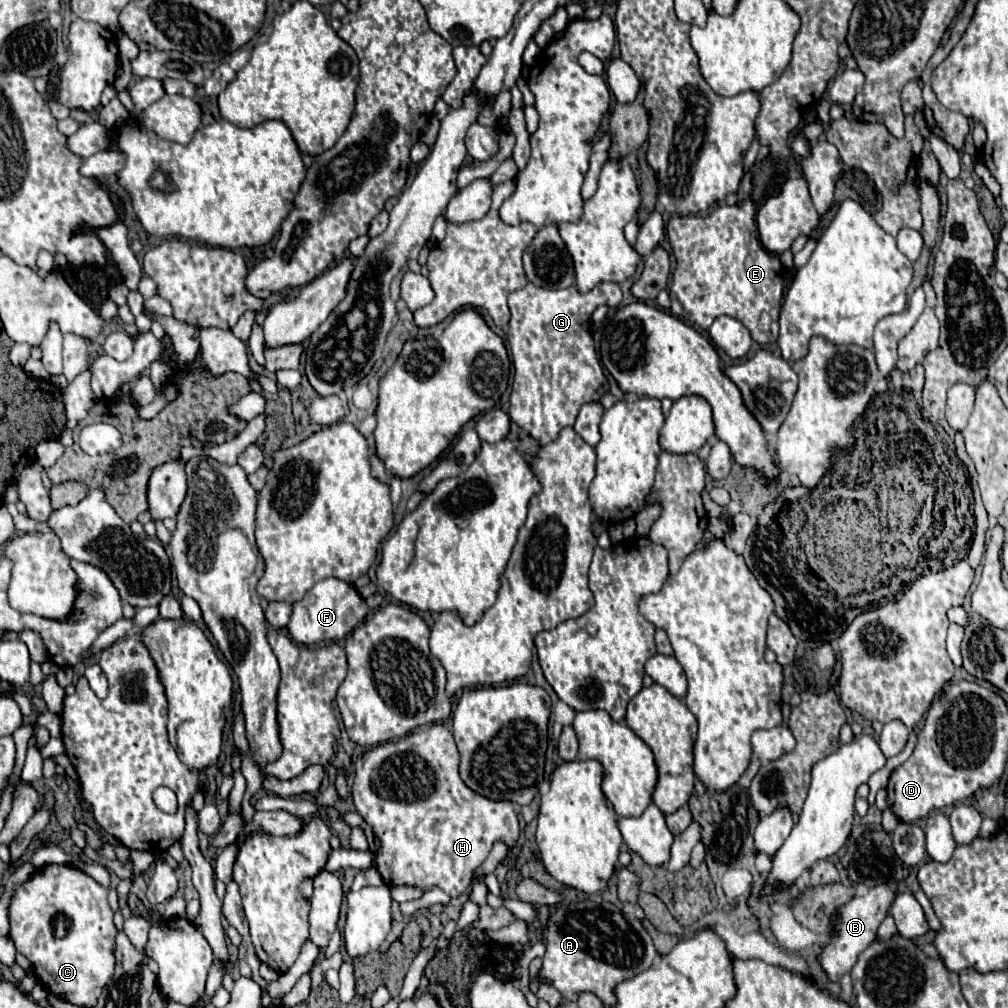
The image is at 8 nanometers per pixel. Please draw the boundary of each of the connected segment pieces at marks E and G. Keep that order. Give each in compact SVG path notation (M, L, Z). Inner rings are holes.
M750 197L742 205L718 205L716 209L710 211L710 215L700 217L700 215L686 215L686 217L674 217L668 223L668 239L674 251L676 267L672 273L672 283L670 283L670 299L672 299L672 315L678 319L684 319L700 329L708 329L712 321L720 315L734 317L742 321L748 329L750 335L756 343L766 345L766 343L776 343L778 339L778 313L782 305L782 265L780 259L772 253L768 253L760 241L758 241L758 231L756 231L756 205L750 201ZM762 315L770 317L770 325L762 327Z
M528 283L508 297L512 313L508 345L514 363L508 415L540 445L554 441L564 427L572 427L580 407L590 403L594 393L606 383L588 323L596 307L618 307L620 301L622 291L616 283L600 283L584 295L576 287L554 291Z

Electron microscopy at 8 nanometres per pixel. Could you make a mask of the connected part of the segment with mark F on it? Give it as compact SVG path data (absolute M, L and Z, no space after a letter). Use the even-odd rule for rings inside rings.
M324 579L318 581L302 601L294 603L292 617L288 623L288 631L294 641L302 645L314 645L320 641L340 641L344 639L356 625L364 621L368 613L368 605L358 595L358 591L340 579Z

